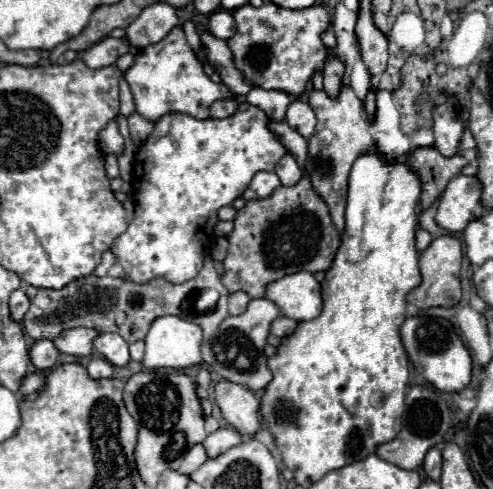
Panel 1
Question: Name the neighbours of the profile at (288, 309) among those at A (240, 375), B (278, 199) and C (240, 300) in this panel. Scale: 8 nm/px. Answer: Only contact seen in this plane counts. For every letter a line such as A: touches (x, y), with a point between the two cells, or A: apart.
A: touches (274, 303)
B: touches (283, 276)
C: apart

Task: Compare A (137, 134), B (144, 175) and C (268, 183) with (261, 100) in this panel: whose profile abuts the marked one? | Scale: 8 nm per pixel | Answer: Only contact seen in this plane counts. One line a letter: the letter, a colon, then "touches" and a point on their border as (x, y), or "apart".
A: apart
B: touches (257, 107)
C: apart

